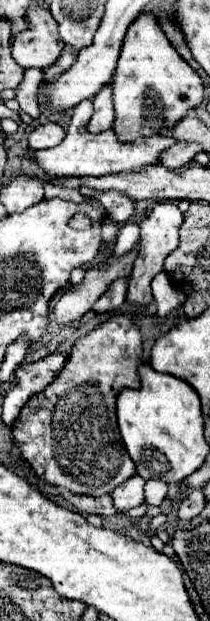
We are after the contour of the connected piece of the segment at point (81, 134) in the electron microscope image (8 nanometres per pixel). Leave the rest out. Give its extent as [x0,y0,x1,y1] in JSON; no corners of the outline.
[29,101,175,177]

